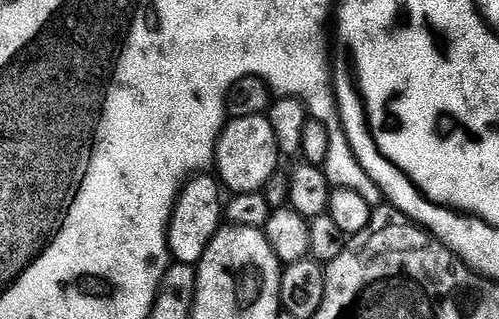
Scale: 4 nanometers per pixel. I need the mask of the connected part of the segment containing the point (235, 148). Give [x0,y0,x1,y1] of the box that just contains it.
[215,114,283,195]

